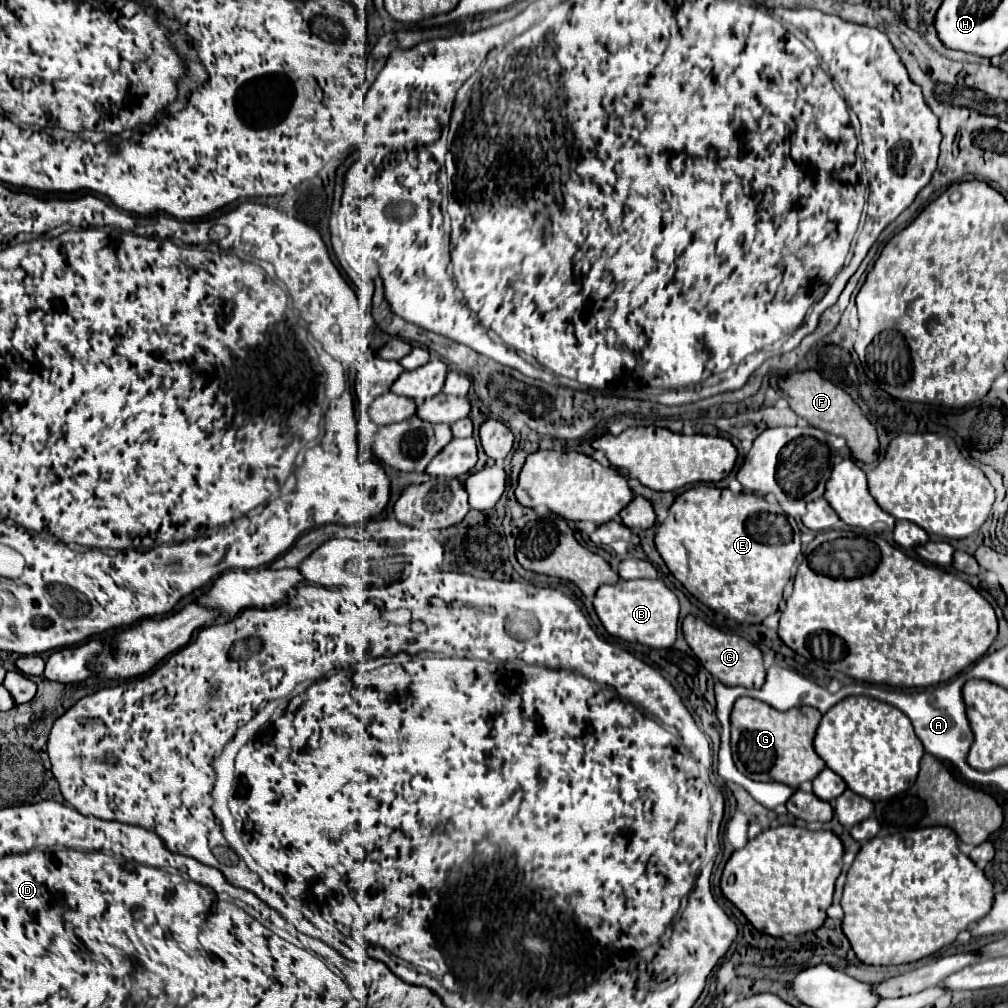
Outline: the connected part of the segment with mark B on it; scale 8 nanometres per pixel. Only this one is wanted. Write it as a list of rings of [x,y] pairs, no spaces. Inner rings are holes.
[[[620,579],[616,585],[602,585],[594,597],[594,609],[604,629],[630,643],[642,643],[654,649],[672,647],[678,629],[678,597],[664,585],[662,579]]]

